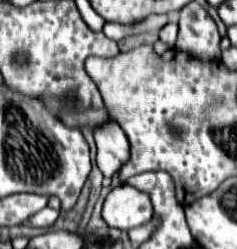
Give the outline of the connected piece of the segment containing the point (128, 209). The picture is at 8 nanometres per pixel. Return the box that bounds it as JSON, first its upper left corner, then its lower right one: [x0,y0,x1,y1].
[103,184,153,230]

